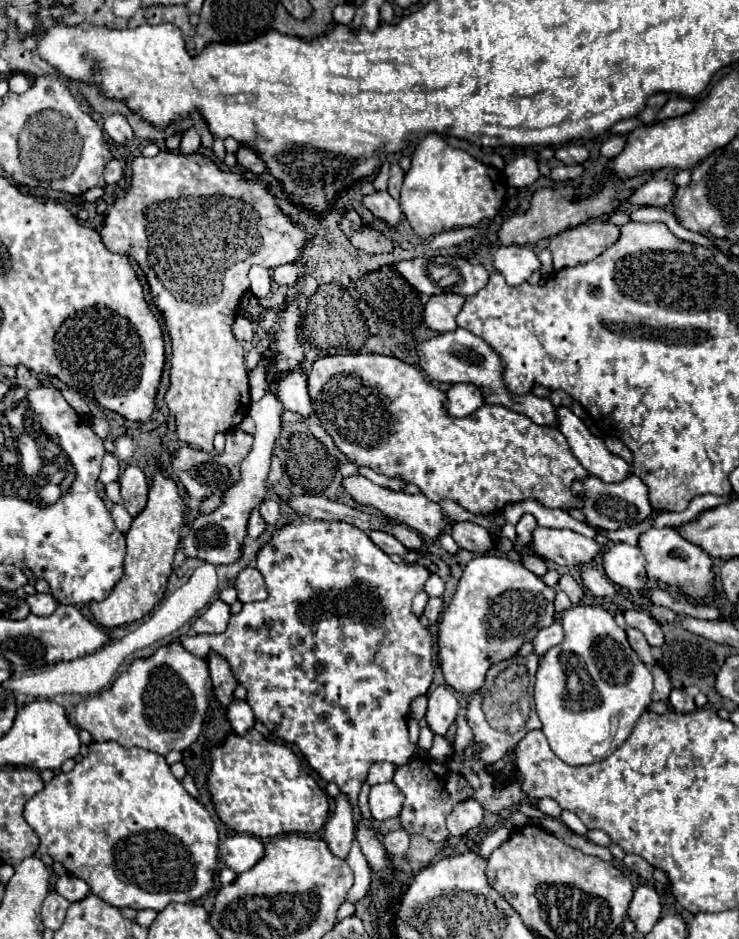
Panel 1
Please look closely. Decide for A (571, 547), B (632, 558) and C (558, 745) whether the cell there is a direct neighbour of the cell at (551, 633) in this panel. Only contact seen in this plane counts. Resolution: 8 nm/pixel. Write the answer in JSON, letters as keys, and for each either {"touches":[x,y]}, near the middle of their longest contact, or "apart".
{"A":"apart","B":"apart","C":{"touches":[562,640]}}

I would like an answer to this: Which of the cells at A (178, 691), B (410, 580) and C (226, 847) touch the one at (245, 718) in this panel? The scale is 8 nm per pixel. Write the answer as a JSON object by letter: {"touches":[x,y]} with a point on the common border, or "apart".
{"A":"apart","B":{"touches":[251,708]},"C":"apart"}

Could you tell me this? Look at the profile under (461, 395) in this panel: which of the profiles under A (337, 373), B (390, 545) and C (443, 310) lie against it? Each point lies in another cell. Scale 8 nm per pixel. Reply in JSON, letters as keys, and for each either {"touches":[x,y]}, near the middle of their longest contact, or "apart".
{"A":{"touches":[456,416]},"B":"apart","C":"apart"}

